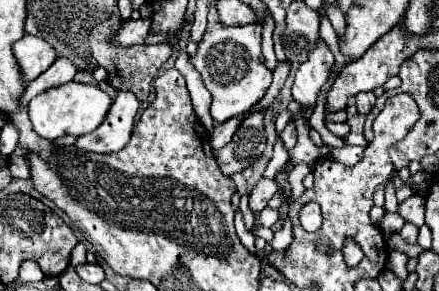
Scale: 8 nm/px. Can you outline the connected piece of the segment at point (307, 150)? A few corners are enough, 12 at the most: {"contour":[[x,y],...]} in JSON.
{"contour":[[294,113],[298,143],[290,163],[316,163],[320,149],[308,137],[308,123]]}

